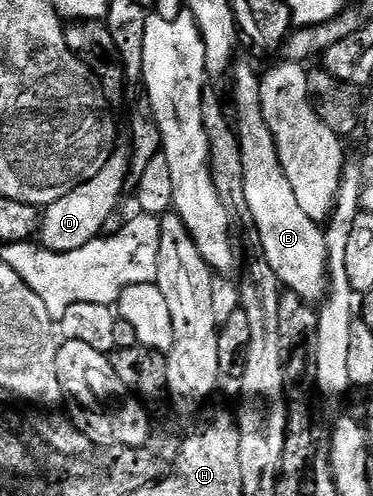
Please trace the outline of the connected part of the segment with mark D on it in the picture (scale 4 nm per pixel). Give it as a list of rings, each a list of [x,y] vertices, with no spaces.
[[[124,145],[117,146],[102,173],[90,177],[90,181],[78,185],[78,189],[66,193],[66,197],[43,208],[38,232],[39,242],[52,251],[69,251],[82,249],[82,245],[94,241],[105,230],[103,227],[111,221],[112,214],[120,203],[120,194],[128,183],[128,167],[131,163],[131,150]]]

